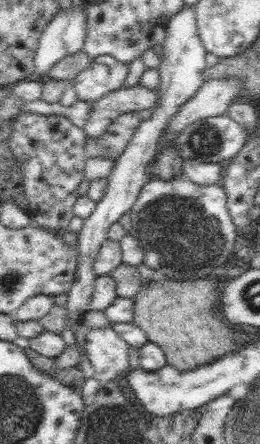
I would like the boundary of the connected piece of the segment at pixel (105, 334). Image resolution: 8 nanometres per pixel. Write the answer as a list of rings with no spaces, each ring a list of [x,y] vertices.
[[[111,327],[90,328],[86,331],[85,352],[94,369],[94,377],[101,383],[113,381],[117,375],[127,373],[129,367],[130,345]]]

